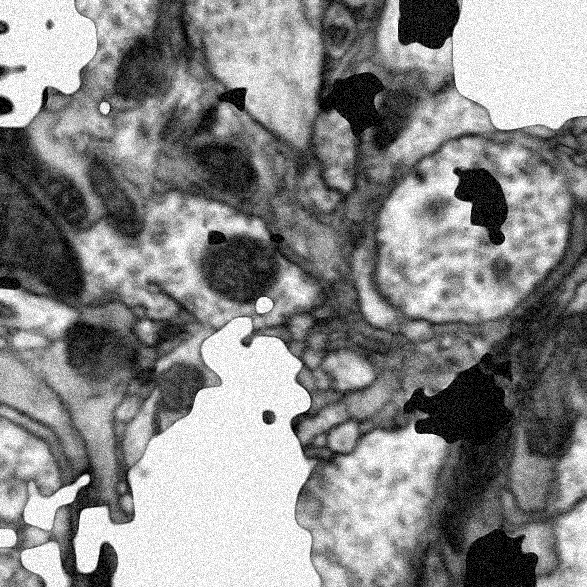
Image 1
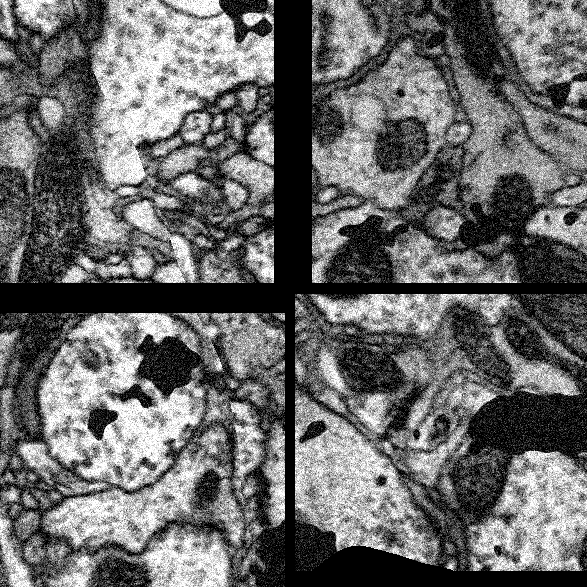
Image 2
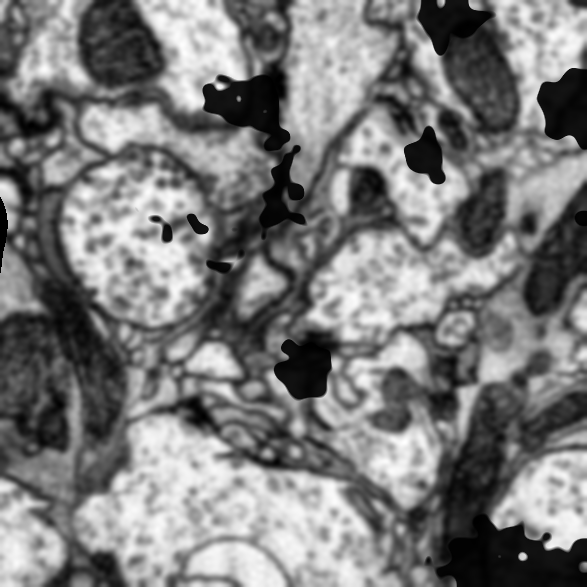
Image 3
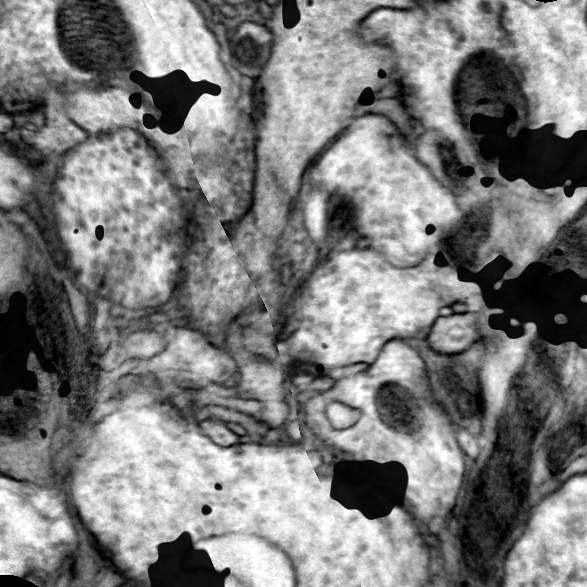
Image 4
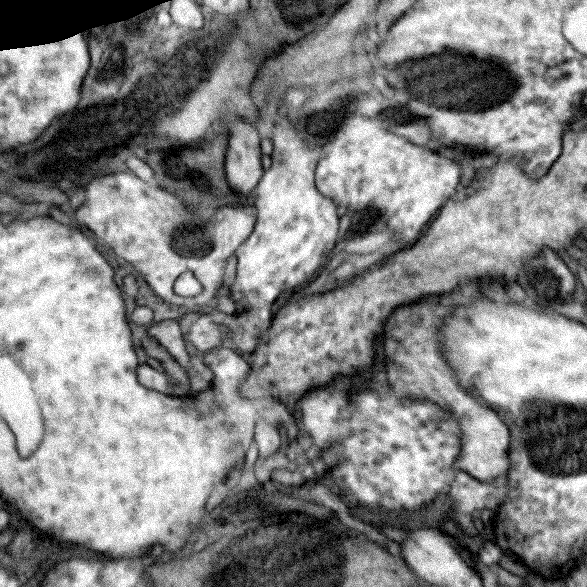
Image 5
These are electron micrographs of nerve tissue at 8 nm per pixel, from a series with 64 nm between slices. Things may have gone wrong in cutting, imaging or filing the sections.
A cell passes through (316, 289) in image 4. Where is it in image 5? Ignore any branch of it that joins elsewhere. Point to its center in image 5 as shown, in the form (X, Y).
(294, 236)

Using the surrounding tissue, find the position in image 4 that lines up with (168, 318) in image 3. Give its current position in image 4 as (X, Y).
(147, 306)

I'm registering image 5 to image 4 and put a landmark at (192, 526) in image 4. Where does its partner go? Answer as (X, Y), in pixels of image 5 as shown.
(59, 437)

